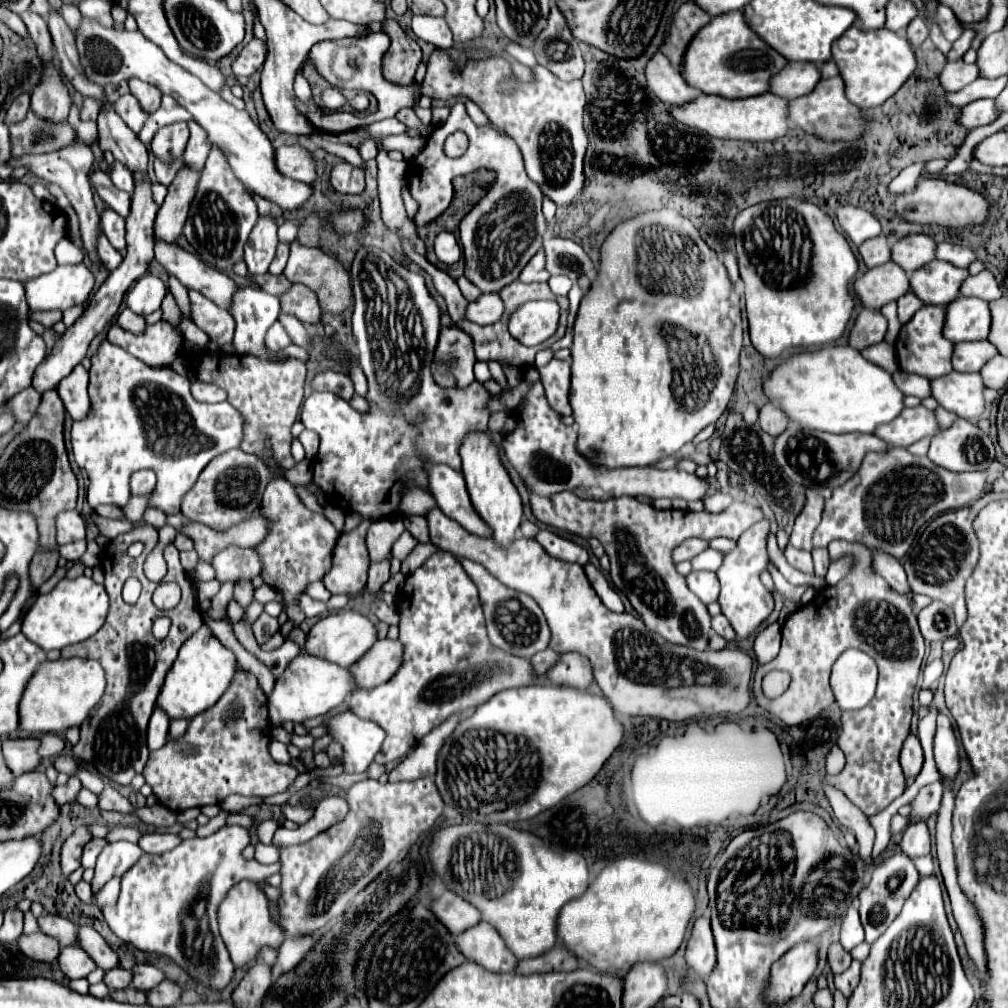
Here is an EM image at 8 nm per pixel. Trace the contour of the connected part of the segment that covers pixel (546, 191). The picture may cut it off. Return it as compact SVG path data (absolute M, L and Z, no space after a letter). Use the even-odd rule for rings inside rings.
M433 51L427 63L427 75L421 93L429 95L431 99L451 99L457 95L467 95L473 103L481 107L481 111L497 129L513 137L523 153L529 179L541 187L543 195L549 197L555 205L571 205L585 183L583 159L587 149L587 135L583 129L583 85L581 81L565 83L541 65L535 67L533 73L535 83L517 87L513 95L499 95L497 83L505 79L505 75L511 75L511 67L505 59L467 61L463 71L457 73L455 61L447 55L447 51Z

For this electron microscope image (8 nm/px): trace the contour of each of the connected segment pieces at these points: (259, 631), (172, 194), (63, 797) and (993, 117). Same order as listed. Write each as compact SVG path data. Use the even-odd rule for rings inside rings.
M263 613L263 615L255 621L255 627L253 627L253 635L255 635L255 639L257 639L259 645L263 645L265 641L269 641L277 631L279 631L277 619L269 617L267 613Z
M183 167L177 173L177 179L169 185L169 193L167 193L163 205L159 207L157 219L155 219L155 237L159 241L177 245L179 235L183 233L185 221L187 221L189 205L195 197L197 181L199 181L197 173Z
M69 777L67 785L63 785L63 787L55 785L51 795L53 795L53 799L57 801L57 805L65 805L65 803L73 803L73 801L75 801L75 797L77 797L79 789L81 789L81 783L79 783L79 779L75 779L75 777Z
M981 99L981 101L973 101L969 105L965 105L961 109L961 123L969 129L975 129L975 127L981 127L981 125L989 125L993 121L997 121L1001 115L1001 111L997 109L995 101L989 101L989 99Z

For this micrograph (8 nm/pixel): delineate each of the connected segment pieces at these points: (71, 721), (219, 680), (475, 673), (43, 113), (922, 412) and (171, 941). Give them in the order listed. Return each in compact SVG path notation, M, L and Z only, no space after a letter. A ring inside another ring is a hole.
M57 659L45 661L25 687L19 705L19 727L31 733L65 733L69 727L81 727L91 709L105 691L105 671L93 659Z
M203 625L193 637L189 637L183 647L179 649L179 657L169 669L163 689L157 697L157 707L165 709L165 713L171 719L185 717L191 719L197 713L203 713L205 709L213 707L219 697L225 693L225 689L231 685L235 673L237 673L237 657L231 649L227 649L213 631Z
M437 551L431 555L417 571L413 571L399 597L399 641L405 647L403 665L401 669L383 685L377 685L373 689L357 689L349 697L349 707L357 717L375 721L387 731L387 739L383 741L381 753L375 757L375 761L382 765L401 761L407 757L407 753L435 727L439 727L449 715L473 711L479 703L489 701L495 693L511 687L523 687L529 683L537 683L539 679L533 679L531 665L527 659L513 657L509 653L503 653L501 649L495 649L487 639L485 629L485 617L479 603L479 593L475 583L469 579L461 563L453 557L453 553Z
M45 73L31 95L31 111L41 119L61 123L67 121L69 109L71 97L67 93L67 87L61 83L61 77L57 73Z
M917 405L911 409L903 409L901 417L895 417L889 425L877 427L877 437L881 437L889 447L909 447L923 437L935 437L941 433L935 411Z
M225 825L205 839L185 839L169 853L141 855L141 859L121 875L117 903L103 909L107 925L119 939L137 949L171 957L207 989L225 989L235 967L217 929L217 907L235 883L243 879L263 881L279 871L277 865L243 859L241 851L249 841L251 837L245 827Z

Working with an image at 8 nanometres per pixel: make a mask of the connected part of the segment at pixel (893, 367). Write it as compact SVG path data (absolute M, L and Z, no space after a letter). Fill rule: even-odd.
M881 341L881 343L877 343L877 345L871 345L871 347L863 349L861 353L863 353L863 357L865 357L867 361L871 361L871 363L877 363L879 367L887 369L889 373L895 373L895 371L899 371L895 347L893 347L893 345L889 345L889 343L885 343L885 341Z

